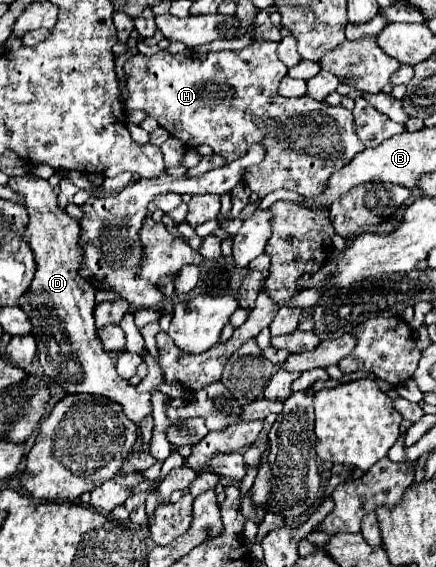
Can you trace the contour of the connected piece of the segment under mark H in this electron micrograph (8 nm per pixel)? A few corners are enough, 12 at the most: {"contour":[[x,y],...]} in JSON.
{"contour":[[275,42],[125,62],[129,108],[315,198],[363,152],[353,114],[285,98]]}

